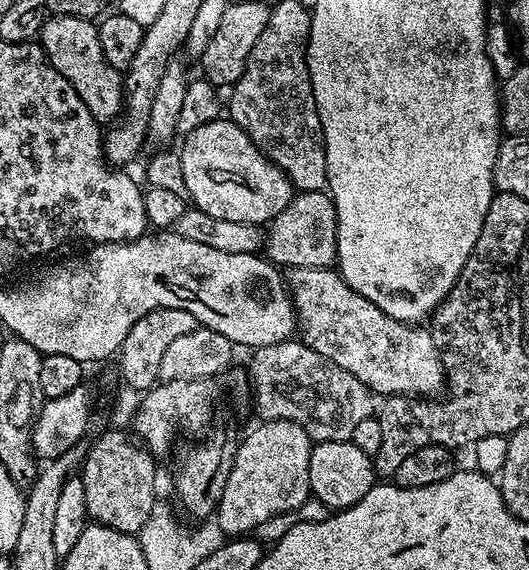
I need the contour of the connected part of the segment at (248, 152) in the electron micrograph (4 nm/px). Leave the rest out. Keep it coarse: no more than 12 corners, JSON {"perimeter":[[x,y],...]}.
{"perimeter":[[237,122],[186,134],[187,197],[205,215],[263,227],[291,181]]}

